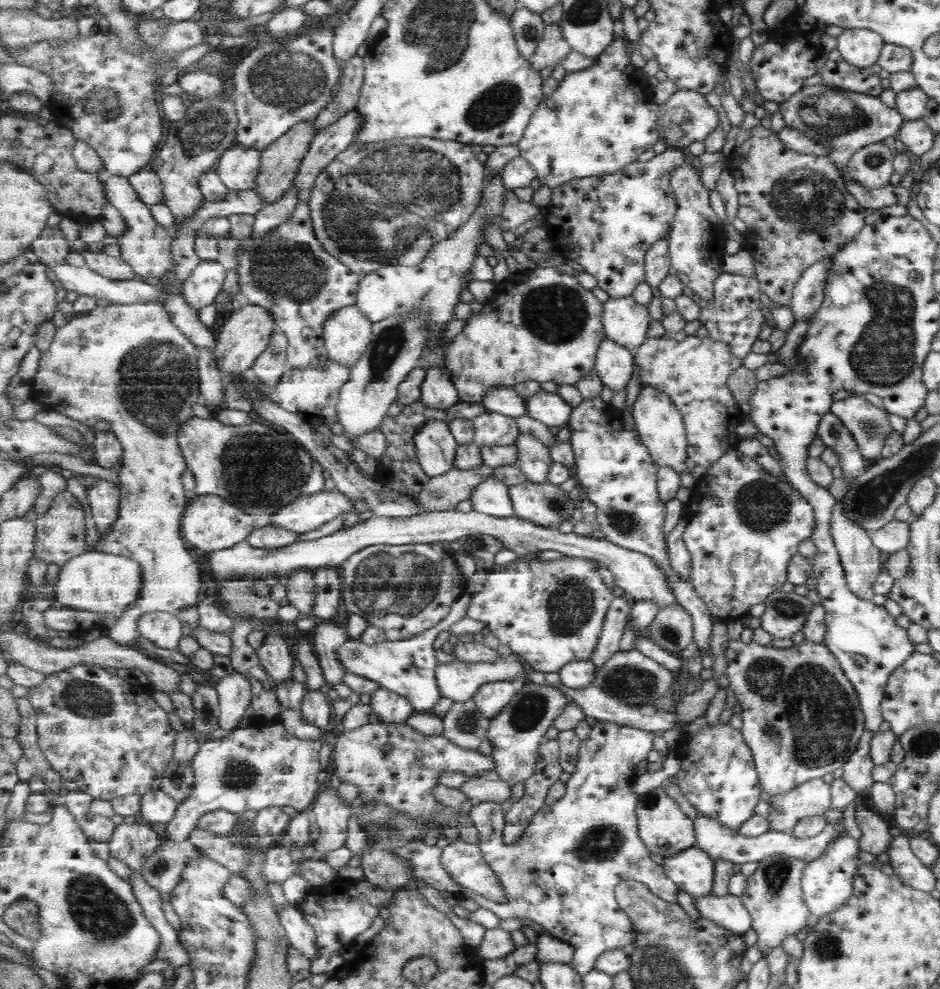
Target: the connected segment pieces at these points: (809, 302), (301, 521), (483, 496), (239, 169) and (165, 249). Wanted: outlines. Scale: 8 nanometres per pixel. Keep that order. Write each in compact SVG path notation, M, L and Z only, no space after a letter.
M823 257L809 265L795 282L788 307L795 321L807 321L822 304L825 298L827 269L831 266L830 257Z
M339 489L322 490L311 495L301 495L291 504L279 508L271 515L271 525L306 534L327 525L335 518L354 511L354 500Z
M488 476L470 497L476 512L498 518L513 518L515 508L509 486L495 476Z
M237 144L223 153L215 169L227 189L247 191L258 185L261 168L262 151Z
M106 175L105 190L108 202L121 211L127 223L125 232L118 237L121 257L141 277L164 278L165 275L168 275L174 269L174 256L172 253L174 237L172 231L161 226L155 220L150 206L140 199L127 177Z

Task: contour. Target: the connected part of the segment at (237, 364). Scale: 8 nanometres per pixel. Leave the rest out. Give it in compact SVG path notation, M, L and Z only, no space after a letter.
M248 304L232 310L229 318L216 331L216 358L221 373L229 375L230 378L248 375L255 361L267 350L275 330L274 314L266 307Z

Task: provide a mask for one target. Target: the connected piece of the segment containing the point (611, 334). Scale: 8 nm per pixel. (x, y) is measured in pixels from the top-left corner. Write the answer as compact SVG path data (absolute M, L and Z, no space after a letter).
M632 296L610 297L603 306L605 306L602 314L605 337L635 352L647 340L647 332L652 320L647 306L639 304Z

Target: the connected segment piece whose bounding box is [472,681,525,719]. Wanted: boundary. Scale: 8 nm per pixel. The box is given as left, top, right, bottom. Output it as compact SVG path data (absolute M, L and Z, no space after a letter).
M523 681L488 682L478 688L472 699L478 703L479 710L492 719L510 704L524 686Z

